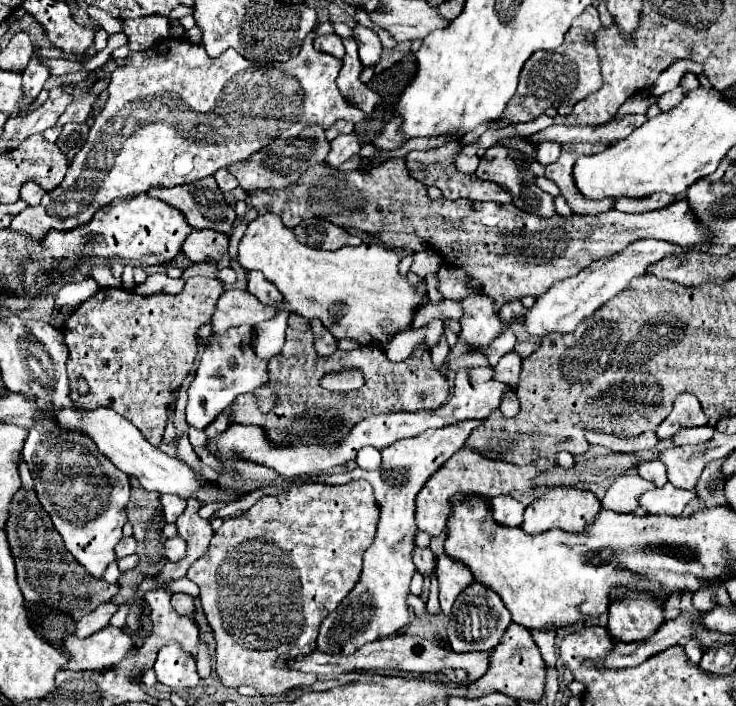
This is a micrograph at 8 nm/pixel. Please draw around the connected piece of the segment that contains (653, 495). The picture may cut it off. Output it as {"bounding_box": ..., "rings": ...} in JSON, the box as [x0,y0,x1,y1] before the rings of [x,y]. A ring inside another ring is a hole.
{"bounding_box":[641,482,697,514],"rings":[[[667,482],[663,488],[655,488],[651,492],[645,492],[641,496],[641,506],[649,514],[663,514],[663,512],[667,512],[667,514],[683,514],[683,508],[693,498],[697,498],[695,490],[675,488],[673,484]]]}

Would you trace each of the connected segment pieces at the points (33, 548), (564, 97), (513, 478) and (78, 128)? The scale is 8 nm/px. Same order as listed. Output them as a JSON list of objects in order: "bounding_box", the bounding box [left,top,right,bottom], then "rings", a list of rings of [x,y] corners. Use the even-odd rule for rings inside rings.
[{"bounding_box":[9,488,119,620],"rings":[[[23,488],[13,498],[11,516],[9,516],[9,544],[13,550],[19,588],[29,602],[41,602],[51,608],[57,608],[75,620],[93,612],[97,606],[109,602],[117,592],[119,584],[107,584],[103,578],[91,578],[87,570],[65,550],[61,536],[51,524],[49,514],[45,514],[43,506],[37,502],[35,492],[25,492]]]},{"bounding_box":[489,6,601,128],"rings":[[[587,6],[581,16],[575,18],[571,24],[571,30],[565,34],[565,42],[561,48],[555,52],[545,52],[539,50],[525,62],[519,78],[519,88],[515,96],[509,100],[509,106],[505,108],[505,118],[501,122],[493,122],[489,128],[503,128],[509,124],[517,122],[529,122],[541,116],[549,106],[559,108],[559,106],[573,106],[587,98],[589,94],[597,92],[601,88],[601,70],[597,62],[597,52],[595,52],[595,34],[601,28],[599,14],[595,6]]]},{"bounding_box":[417,450,541,536],"rings":[[[459,450],[429,482],[421,488],[417,494],[417,528],[427,532],[429,536],[439,536],[447,528],[447,520],[451,516],[451,498],[457,494],[465,496],[481,496],[481,498],[493,498],[499,494],[529,494],[535,484],[533,478],[537,478],[541,470],[535,466],[513,466],[505,462],[493,462],[487,458],[481,458],[479,454],[473,454],[473,450]]]},{"bounding_box":[55,122,89,164],"rings":[[[71,122],[71,124],[65,124],[63,126],[61,136],[57,138],[55,144],[67,156],[67,162],[69,164],[73,162],[75,154],[83,148],[83,144],[87,140],[87,134],[89,134],[89,126],[87,124],[75,124],[75,122]]]}]

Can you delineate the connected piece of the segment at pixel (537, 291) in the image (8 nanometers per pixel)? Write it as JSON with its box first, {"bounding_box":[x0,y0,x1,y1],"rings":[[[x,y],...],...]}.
{"bounding_box":[251,158,705,310],"rings":[[[405,158],[389,160],[369,172],[341,172],[337,168],[317,164],[311,166],[293,186],[281,190],[253,190],[251,206],[259,212],[273,212],[281,216],[287,228],[295,228],[305,218],[325,218],[343,228],[357,228],[363,232],[379,232],[379,230],[395,230],[395,232],[415,232],[425,244],[429,244],[435,252],[447,252],[447,262],[453,266],[463,268],[471,278],[479,280],[481,292],[495,300],[497,310],[503,302],[523,298],[523,296],[541,296],[545,294],[555,282],[561,282],[573,274],[585,270],[591,262],[599,258],[613,256],[629,242],[641,238],[655,238],[677,242],[681,246],[693,246],[693,242],[701,242],[705,238],[705,230],[697,226],[693,214],[689,214],[687,202],[679,200],[673,206],[645,212],[645,214],[625,214],[619,210],[607,210],[605,214],[571,214],[571,216],[553,216],[551,218],[551,234],[547,234],[547,220],[539,216],[531,216],[519,210],[513,204],[495,204],[495,202],[469,202],[465,198],[459,200],[431,200],[427,196],[427,188],[421,186],[415,178],[411,178],[409,170],[405,168]]]}

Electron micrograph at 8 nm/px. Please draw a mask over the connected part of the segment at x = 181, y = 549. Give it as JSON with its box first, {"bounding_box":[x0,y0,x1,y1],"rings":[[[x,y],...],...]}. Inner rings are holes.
{"bounding_box":[163,536,187,562],"rings":[[[175,536],[175,538],[165,540],[163,546],[165,546],[165,558],[169,562],[179,562],[187,554],[187,544],[185,544],[185,540],[181,536]]]}

